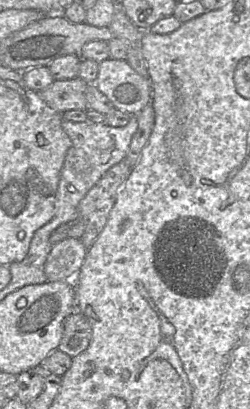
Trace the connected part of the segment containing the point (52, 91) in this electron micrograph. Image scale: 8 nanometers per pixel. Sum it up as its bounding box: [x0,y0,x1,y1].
[36,77,88,113]

